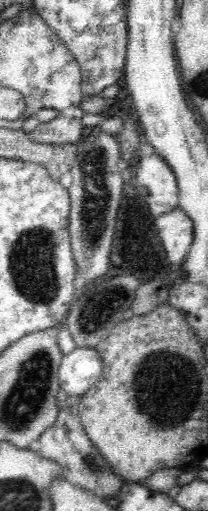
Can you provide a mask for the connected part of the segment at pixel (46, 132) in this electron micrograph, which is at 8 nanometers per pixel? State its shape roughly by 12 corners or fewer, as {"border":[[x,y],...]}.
{"border":[[70,112],[27,132],[36,143],[81,142],[81,119]]}

